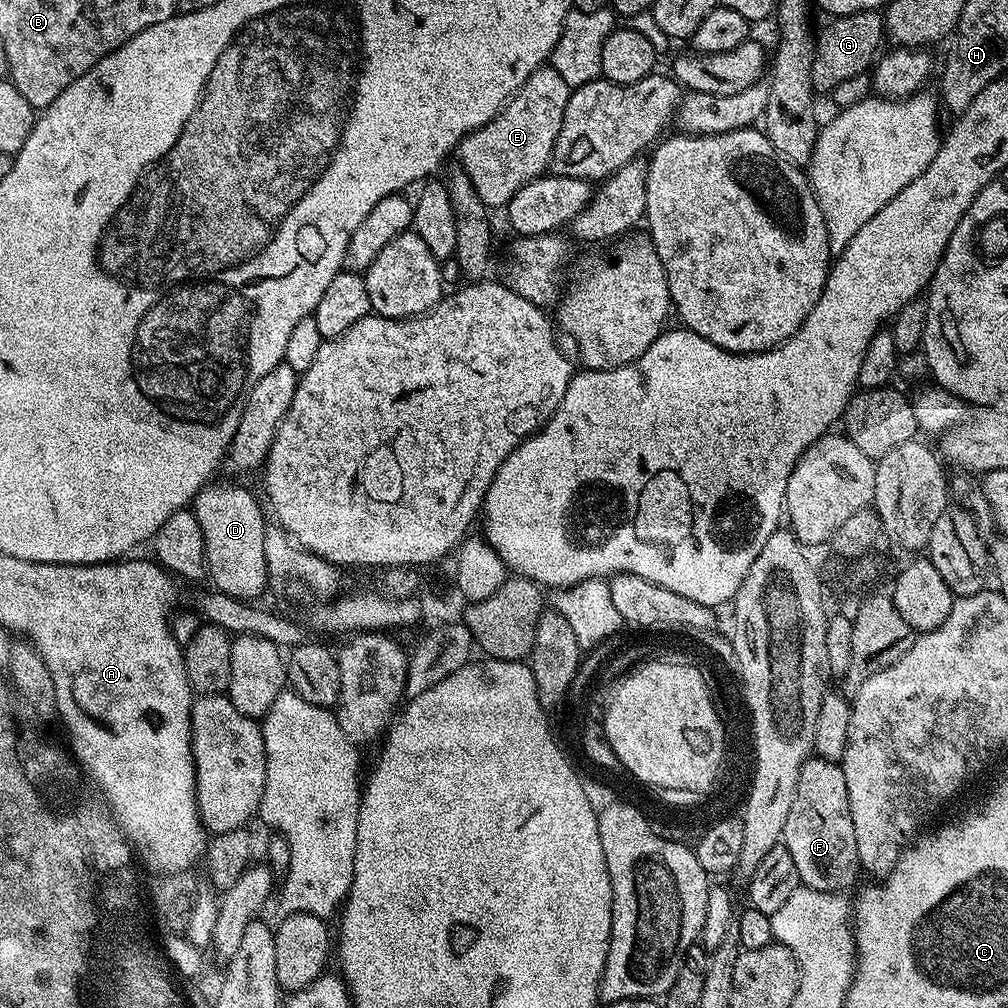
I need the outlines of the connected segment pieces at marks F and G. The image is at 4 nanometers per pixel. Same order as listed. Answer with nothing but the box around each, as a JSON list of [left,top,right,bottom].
[[782,754,861,894],[812,11,885,94]]

